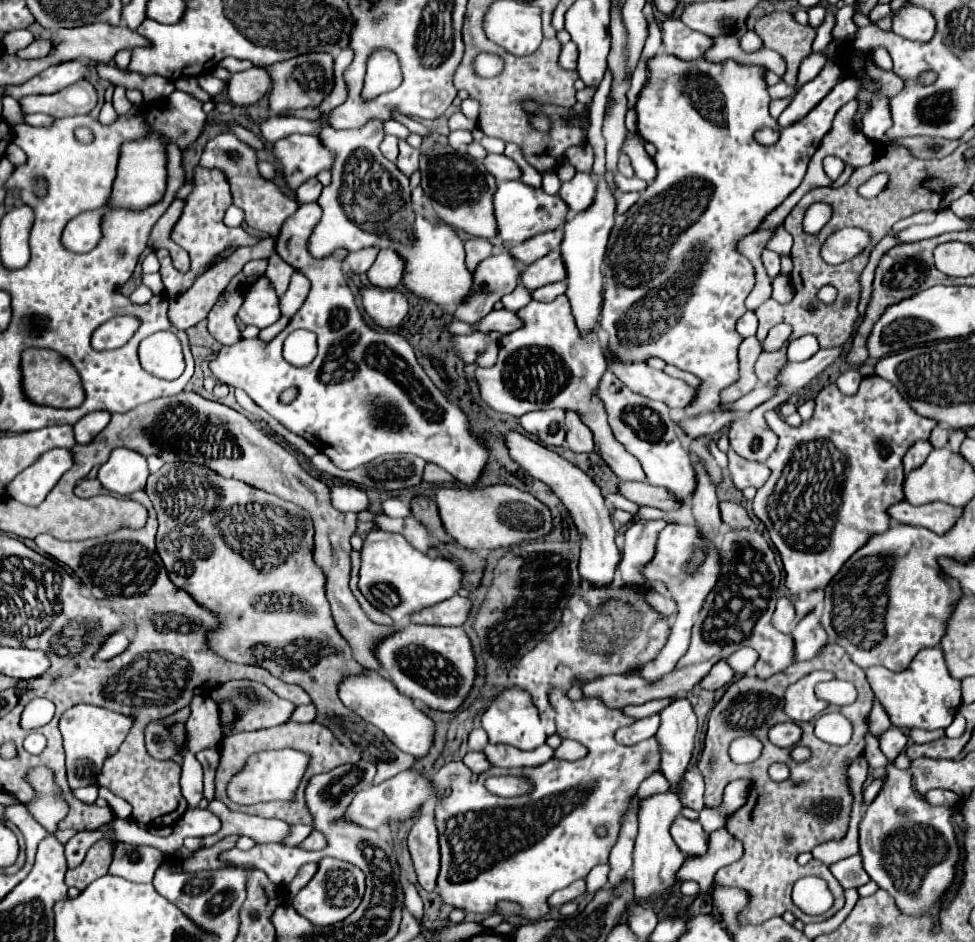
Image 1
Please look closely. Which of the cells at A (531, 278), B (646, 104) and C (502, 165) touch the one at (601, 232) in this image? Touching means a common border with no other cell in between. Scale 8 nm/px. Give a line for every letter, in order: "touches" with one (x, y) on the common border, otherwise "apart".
A: touches (563, 264)
B: touches (602, 263)
C: apart

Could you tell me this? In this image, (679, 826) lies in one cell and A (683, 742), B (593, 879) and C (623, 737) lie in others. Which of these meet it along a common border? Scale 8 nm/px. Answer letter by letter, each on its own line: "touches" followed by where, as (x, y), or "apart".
A: apart
B: apart
C: apart

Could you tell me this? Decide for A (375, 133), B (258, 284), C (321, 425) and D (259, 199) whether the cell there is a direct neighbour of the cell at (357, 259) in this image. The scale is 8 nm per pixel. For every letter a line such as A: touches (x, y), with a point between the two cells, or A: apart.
A: touches (365, 248)
B: apart
C: touches (342, 265)
D: apart

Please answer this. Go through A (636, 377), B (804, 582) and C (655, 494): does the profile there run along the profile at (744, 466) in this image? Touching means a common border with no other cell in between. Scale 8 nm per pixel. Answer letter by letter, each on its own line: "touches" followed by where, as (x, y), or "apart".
A: apart
B: touches (767, 478)
C: apart

